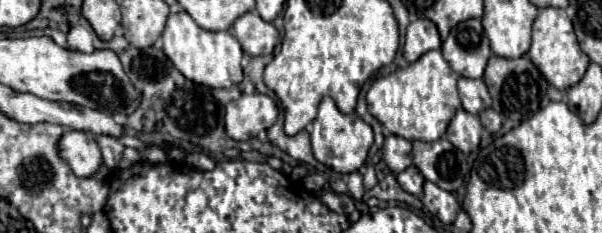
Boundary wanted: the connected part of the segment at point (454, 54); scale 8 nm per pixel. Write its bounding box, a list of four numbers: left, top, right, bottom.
[441,18,491,78]

